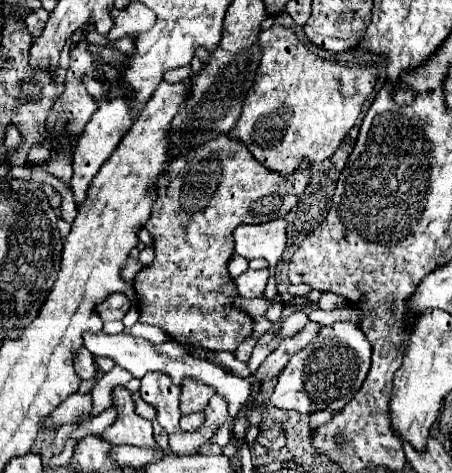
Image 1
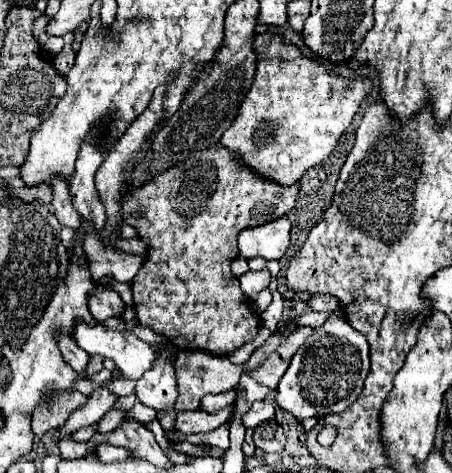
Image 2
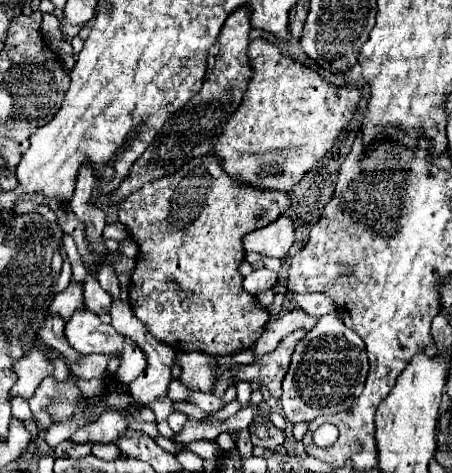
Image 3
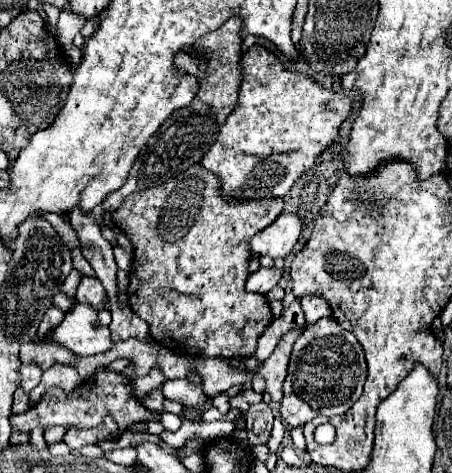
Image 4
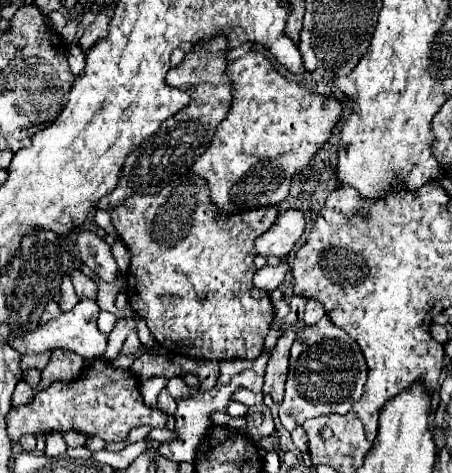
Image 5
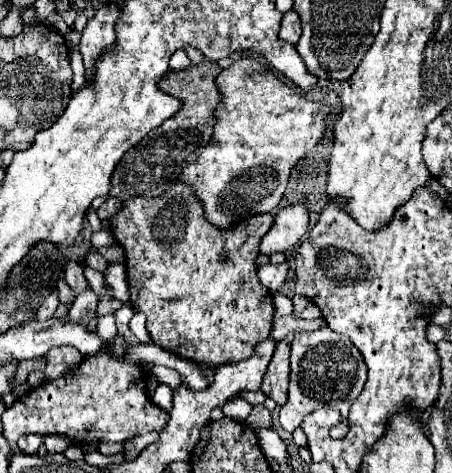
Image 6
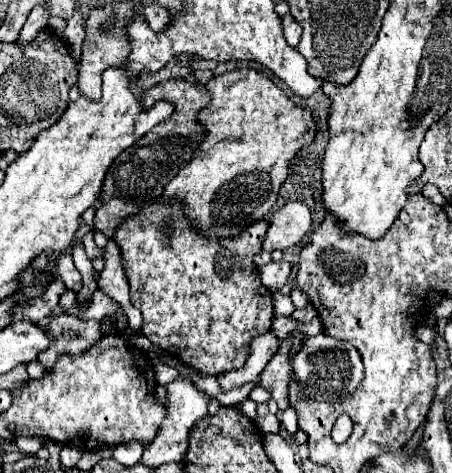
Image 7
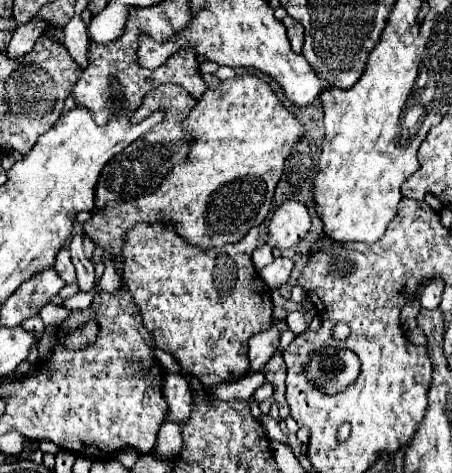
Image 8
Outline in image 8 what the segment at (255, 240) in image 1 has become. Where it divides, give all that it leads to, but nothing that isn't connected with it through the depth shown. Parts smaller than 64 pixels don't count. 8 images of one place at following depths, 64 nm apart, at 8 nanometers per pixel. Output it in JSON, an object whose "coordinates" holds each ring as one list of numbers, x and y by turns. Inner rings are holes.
{"coordinates":[[288,200,276,208,268,220,268,244,272,248,292,248,310,230,310,214,302,202]]}

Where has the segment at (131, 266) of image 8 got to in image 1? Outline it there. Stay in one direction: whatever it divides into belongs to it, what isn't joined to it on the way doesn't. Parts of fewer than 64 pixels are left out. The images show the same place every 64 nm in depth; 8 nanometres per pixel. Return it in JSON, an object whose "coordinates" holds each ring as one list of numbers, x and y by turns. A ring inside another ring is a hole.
{"coordinates":[[220,134,176,158,170,164,168,174,160,178,160,200,152,206,152,216,146,224,146,230,154,238,156,258,134,278,134,290,140,302,140,322,162,328,180,344,198,346,204,350,234,352,238,344,252,332,254,322,248,314,232,306,236,298,236,284,226,270,230,256,234,254,232,228,238,224,260,224,272,218,284,218,300,204,310,178,312,174,306,160,300,160,296,172,282,176,280,172,264,168,264,164,248,152,244,142,232,138,230,134]]}

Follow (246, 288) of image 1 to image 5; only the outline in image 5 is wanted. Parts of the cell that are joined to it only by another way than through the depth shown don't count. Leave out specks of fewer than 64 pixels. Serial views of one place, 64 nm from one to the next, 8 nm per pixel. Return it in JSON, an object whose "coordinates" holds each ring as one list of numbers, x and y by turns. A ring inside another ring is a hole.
{"coordinates":[[278,264,278,266,262,266,260,270,256,270,254,274,254,286,260,290,274,290,282,284,284,274,286,274,288,266,286,264]]}

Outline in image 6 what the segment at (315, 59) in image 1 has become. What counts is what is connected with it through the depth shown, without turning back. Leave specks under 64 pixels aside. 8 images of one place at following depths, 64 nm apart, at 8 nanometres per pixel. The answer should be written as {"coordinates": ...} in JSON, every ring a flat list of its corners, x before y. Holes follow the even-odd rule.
{"coordinates":[[248,56,222,70,216,78,216,84,220,88,220,94,224,94,224,100,216,110,218,122,214,126,212,140,202,150,198,160,184,168,182,180,192,184,204,204,206,218,214,226,230,226,236,224,236,220,248,218,250,214,272,212,280,204,290,178,290,170,298,164,300,158,304,158,320,144,326,132,326,122,330,118,330,106,308,100,304,94,278,80,268,66]]}

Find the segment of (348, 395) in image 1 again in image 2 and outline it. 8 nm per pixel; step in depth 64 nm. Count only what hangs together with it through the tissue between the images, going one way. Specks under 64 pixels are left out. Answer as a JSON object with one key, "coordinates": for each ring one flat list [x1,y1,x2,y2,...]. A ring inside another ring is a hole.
{"coordinates":[[330,316,292,356,292,362,278,384,274,402,278,408,290,412,298,420,342,412,362,392,368,370,370,346,364,334,354,330,344,318]]}

